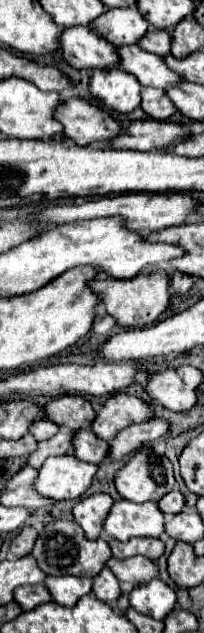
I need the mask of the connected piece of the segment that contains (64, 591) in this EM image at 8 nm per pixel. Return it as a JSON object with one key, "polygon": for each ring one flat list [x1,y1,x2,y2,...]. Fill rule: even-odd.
{"polygon":[[46,576,44,586,50,590,50,596,56,604,74,608,76,602,92,590,92,580,90,578,74,578,74,576,62,576,62,578]]}

